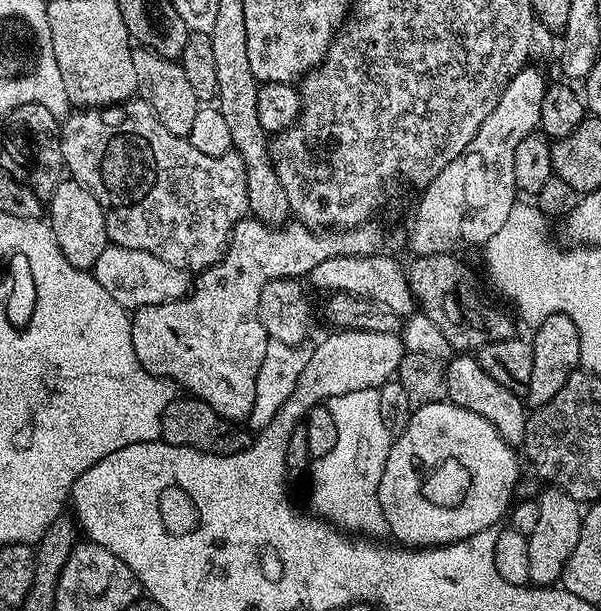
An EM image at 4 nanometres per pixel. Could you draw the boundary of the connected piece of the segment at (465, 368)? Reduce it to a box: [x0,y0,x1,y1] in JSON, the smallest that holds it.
[446,355,529,447]

